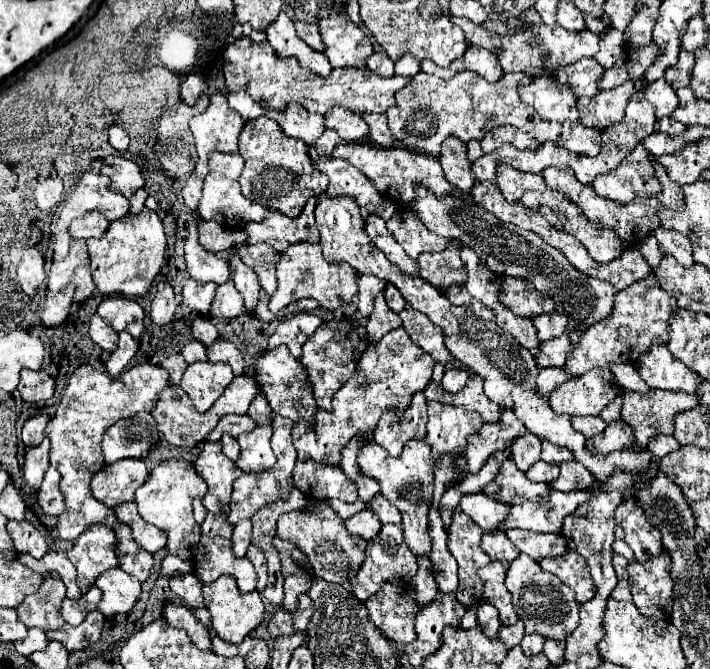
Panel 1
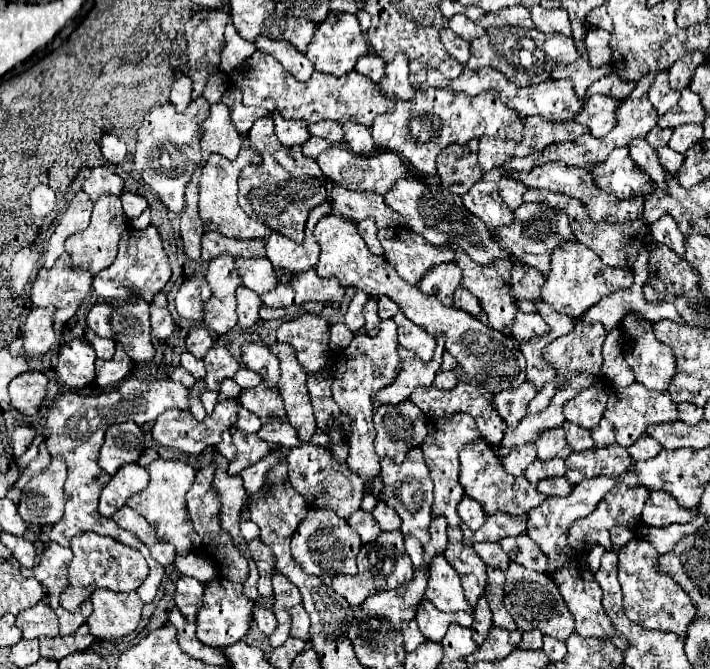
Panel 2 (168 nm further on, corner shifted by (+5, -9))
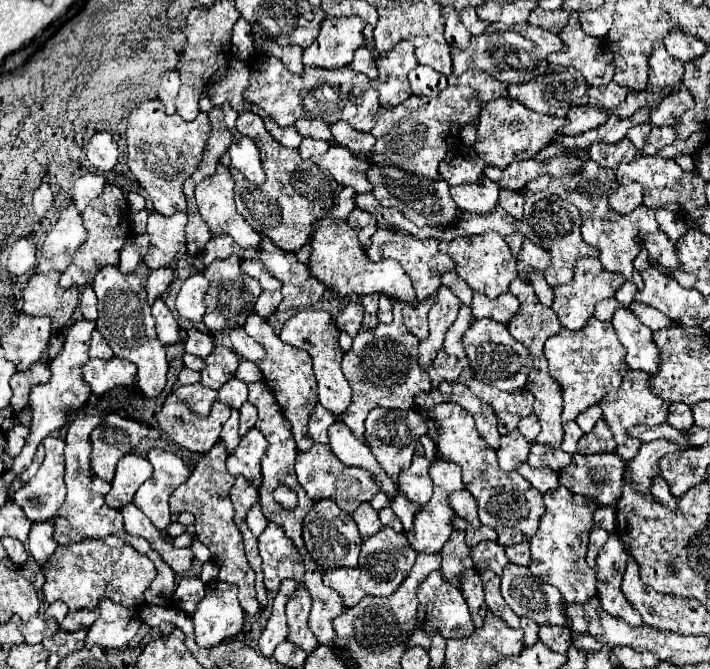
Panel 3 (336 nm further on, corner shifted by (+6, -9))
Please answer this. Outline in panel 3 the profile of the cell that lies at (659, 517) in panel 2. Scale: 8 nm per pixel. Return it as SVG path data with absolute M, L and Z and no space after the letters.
M653 478L653 484L651 484L651 496L653 496L657 502L669 506L672 510L676 510L678 507L677 499L671 496L669 486L667 486L667 482L665 482L663 478Z

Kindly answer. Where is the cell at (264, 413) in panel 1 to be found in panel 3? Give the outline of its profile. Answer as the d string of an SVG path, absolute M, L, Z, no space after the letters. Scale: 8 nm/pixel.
M245 402L239 408L239 414L241 414L241 418L239 418L239 434L243 436L243 434L247 434L247 430L251 430L255 426L255 422L257 422L257 410L255 410L253 404Z

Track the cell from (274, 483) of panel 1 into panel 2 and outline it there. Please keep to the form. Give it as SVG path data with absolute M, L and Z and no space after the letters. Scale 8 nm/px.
M270 452L270 454L266 454L260 462L256 462L254 466L250 466L248 470L242 472L244 488L248 490L250 496L252 496L256 490L260 490L260 486L264 484L264 474L268 472L268 466L272 466L272 462L276 462L278 456L280 456L280 452Z

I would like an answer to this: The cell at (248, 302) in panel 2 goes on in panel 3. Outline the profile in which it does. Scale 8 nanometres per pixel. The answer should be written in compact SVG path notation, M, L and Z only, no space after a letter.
M251 312L247 316L247 322L245 322L243 328L253 340L257 340L259 344L265 346L267 356L265 356L265 360L259 360L257 366L263 372L265 384L273 390L285 418L291 422L291 430L293 430L293 436L297 440L297 448L301 452L309 450L313 446L313 442L311 442L311 438L307 434L307 422L309 422L309 416L311 416L311 412L313 412L313 408L315 408L315 404L319 400L317 398L317 382L315 382L315 376L313 376L309 354L281 342L279 336L273 332L273 328L263 318L259 318L259 314L255 314L255 312Z

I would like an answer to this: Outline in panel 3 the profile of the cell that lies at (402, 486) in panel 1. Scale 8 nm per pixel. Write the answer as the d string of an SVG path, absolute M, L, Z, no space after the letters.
M419 444L415 448L411 466L407 470L401 470L399 478L397 478L397 486L399 486L401 494L405 494L407 500L417 504L419 508L427 506L427 502L431 500L431 494L433 494L433 482L427 474L427 468L429 468L429 460L425 458L423 446Z

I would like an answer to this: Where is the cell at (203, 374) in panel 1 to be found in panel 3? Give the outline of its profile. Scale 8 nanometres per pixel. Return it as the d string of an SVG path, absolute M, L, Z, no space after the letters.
M231 378L229 382L225 382L219 388L219 398L217 400L231 406L231 408L239 408L247 400L247 384L237 380L237 378Z

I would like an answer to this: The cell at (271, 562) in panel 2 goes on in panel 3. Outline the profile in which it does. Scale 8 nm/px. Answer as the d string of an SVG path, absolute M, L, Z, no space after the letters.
M267 524L267 528L263 530L263 534L259 536L259 556L263 560L263 574L265 574L265 588L275 594L281 586L281 582L285 578L293 578L295 582L303 580L303 562L301 562L301 554L295 550L293 542L285 536L283 528L277 524Z

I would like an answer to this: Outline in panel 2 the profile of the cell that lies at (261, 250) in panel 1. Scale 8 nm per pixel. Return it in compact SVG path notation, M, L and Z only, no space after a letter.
M238 258L236 270L238 270L244 286L254 290L256 294L264 294L264 292L272 290L274 286L278 286L272 262L268 258L250 258L250 260Z

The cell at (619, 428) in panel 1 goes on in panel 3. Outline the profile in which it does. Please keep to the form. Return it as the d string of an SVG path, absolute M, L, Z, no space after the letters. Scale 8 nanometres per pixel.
M573 454L573 462L559 470L561 486L573 494L595 498L601 506L611 506L621 498L621 476L625 470L619 454Z

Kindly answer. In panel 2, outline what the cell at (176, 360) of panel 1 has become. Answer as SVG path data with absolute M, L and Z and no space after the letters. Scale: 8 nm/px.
M178 366L176 370L174 370L174 374L172 374L172 380L176 380L176 382L182 382L186 388L192 388L194 384L196 384L196 378L188 372L188 370L184 370L182 366Z

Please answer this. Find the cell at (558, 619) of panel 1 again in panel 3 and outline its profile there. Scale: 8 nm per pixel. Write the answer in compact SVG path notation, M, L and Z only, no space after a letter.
M507 564L507 570L503 570L503 576L501 576L501 594L507 606L519 618L531 618L539 626L567 626L561 592L555 586L547 586L545 582L539 582L539 578L535 578L531 570L525 566Z

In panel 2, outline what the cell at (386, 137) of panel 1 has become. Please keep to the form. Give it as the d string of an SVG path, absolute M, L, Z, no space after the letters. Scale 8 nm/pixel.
M344 122L342 130L344 130L344 142L352 152L370 154L374 150L374 144L370 138L370 128L364 128L354 122Z

